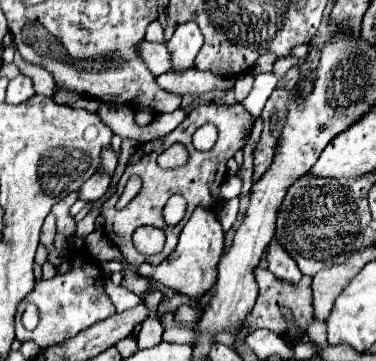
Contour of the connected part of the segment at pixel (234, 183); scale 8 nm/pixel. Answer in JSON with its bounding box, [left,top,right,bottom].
[220,175,242,200]

